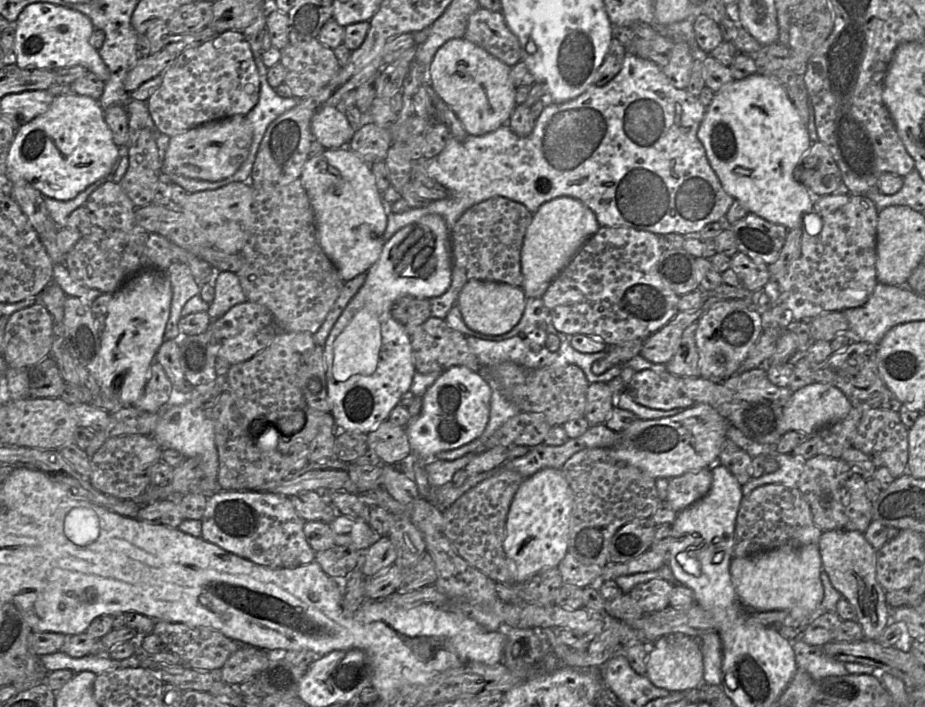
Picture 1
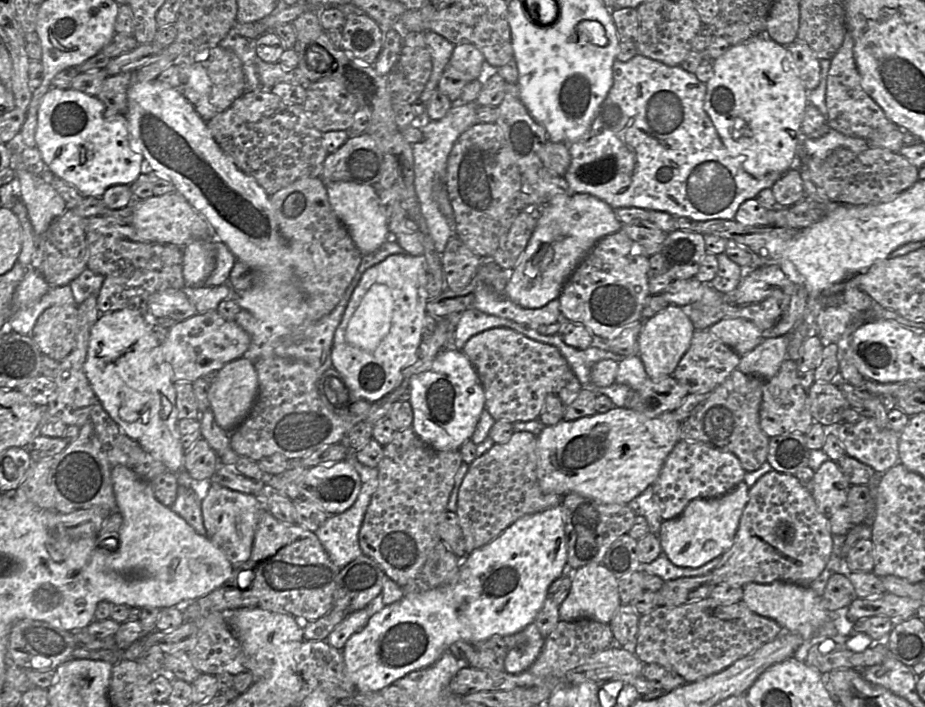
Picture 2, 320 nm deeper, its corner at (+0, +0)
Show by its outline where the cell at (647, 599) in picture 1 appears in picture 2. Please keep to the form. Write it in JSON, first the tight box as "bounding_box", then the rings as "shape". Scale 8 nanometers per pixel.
{"bounding_box":[711,470,833,587],"shape":[[[771,470],[749,488],[749,500],[740,518],[734,543],[721,556],[711,574],[715,585],[728,583],[743,587],[751,582],[768,584],[774,581],[810,585],[824,570],[832,549],[833,534],[828,521],[818,511],[812,492],[807,490],[795,475]]]}

